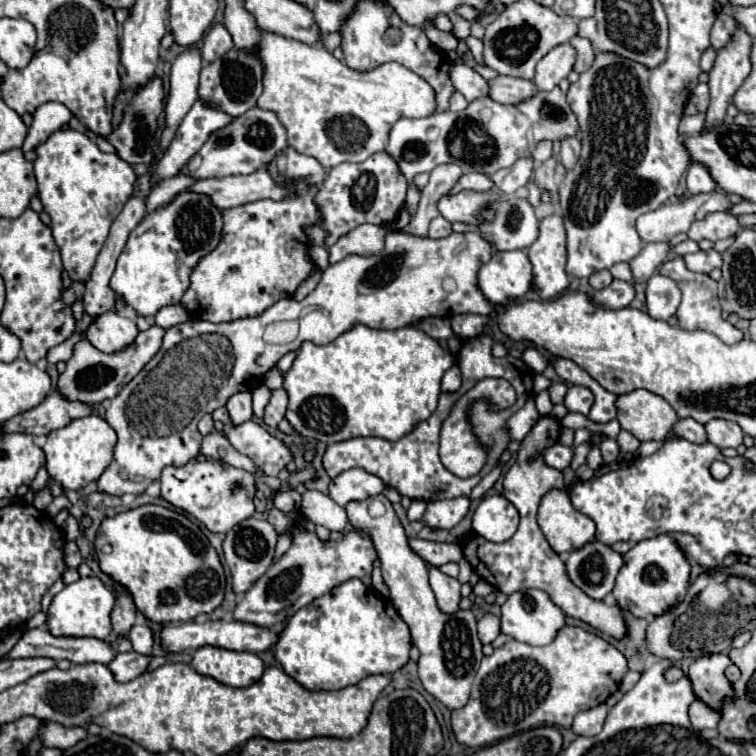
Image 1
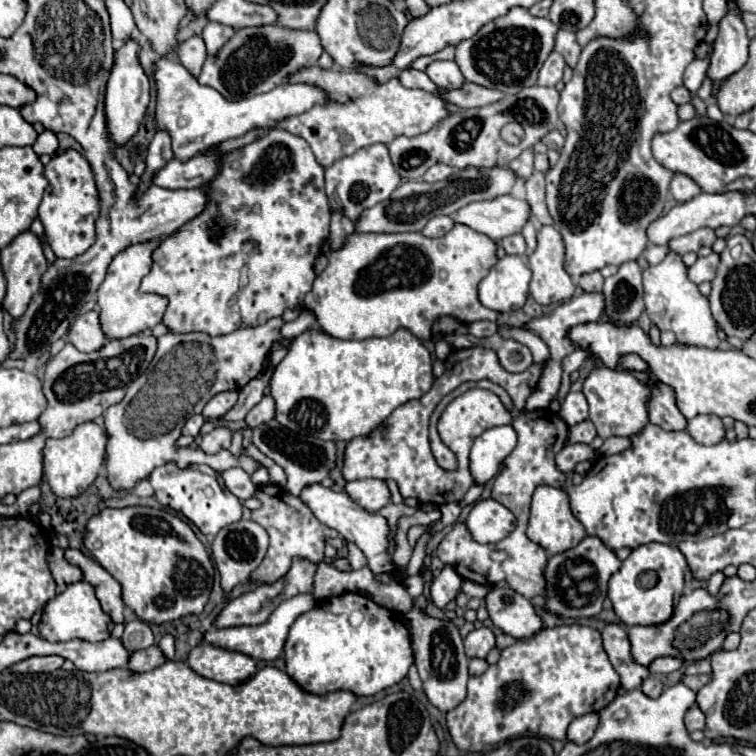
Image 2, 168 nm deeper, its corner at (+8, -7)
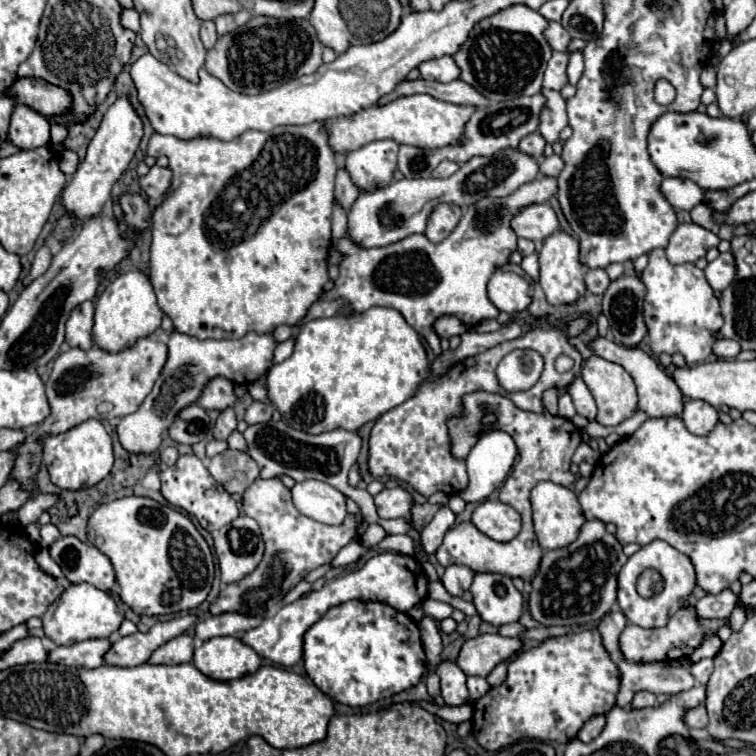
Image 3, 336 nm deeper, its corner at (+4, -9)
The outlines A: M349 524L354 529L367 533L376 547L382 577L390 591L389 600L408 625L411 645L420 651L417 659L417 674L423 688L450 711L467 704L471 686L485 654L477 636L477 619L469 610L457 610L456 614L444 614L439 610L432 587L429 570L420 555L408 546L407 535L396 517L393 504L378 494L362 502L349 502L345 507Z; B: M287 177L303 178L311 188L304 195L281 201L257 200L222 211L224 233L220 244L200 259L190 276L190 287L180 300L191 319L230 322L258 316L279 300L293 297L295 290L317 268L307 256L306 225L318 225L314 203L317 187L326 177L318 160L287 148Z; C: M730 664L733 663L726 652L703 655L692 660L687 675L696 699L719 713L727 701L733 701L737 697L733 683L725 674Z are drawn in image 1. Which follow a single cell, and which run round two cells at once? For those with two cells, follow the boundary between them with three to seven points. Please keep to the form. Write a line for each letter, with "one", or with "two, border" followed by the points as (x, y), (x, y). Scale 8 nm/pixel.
A: one
B: one
C: one

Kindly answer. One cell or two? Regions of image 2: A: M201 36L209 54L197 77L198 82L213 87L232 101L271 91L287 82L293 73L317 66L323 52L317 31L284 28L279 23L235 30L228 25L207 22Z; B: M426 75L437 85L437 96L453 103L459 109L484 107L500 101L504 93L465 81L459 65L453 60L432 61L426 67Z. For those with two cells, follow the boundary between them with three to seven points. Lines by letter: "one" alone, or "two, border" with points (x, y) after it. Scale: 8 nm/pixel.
A: two, border (235, 30), (217, 52), (209, 54)
B: two, border (465, 82), (457, 88), (437, 87)

